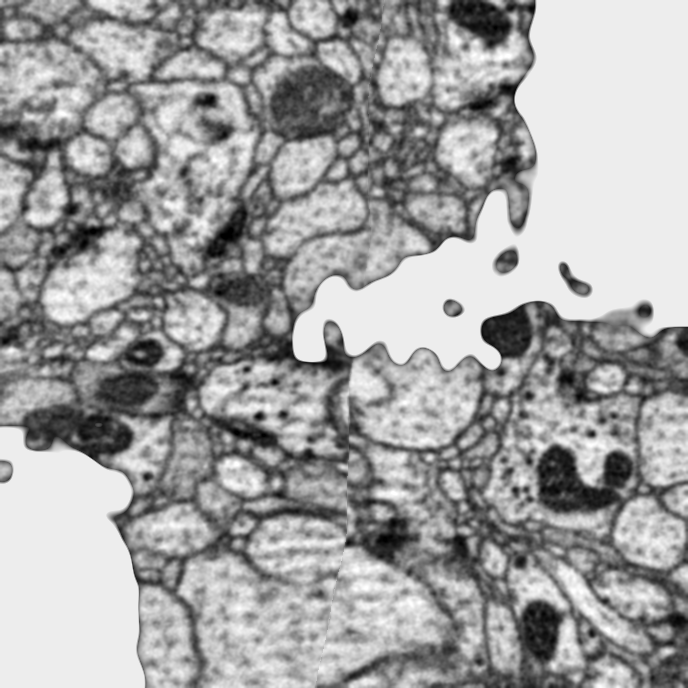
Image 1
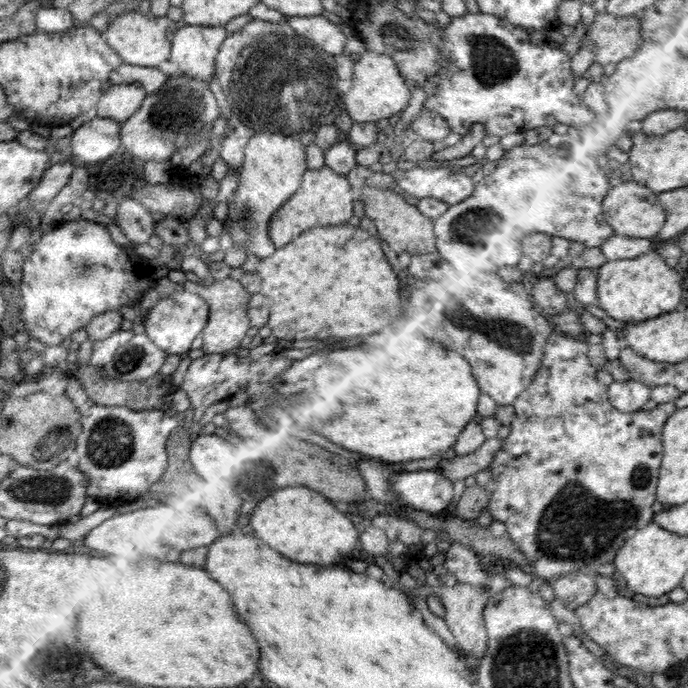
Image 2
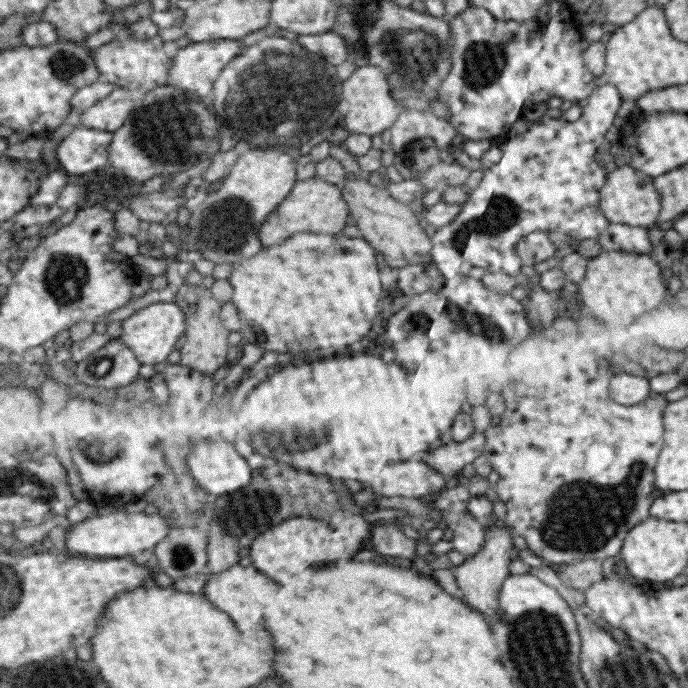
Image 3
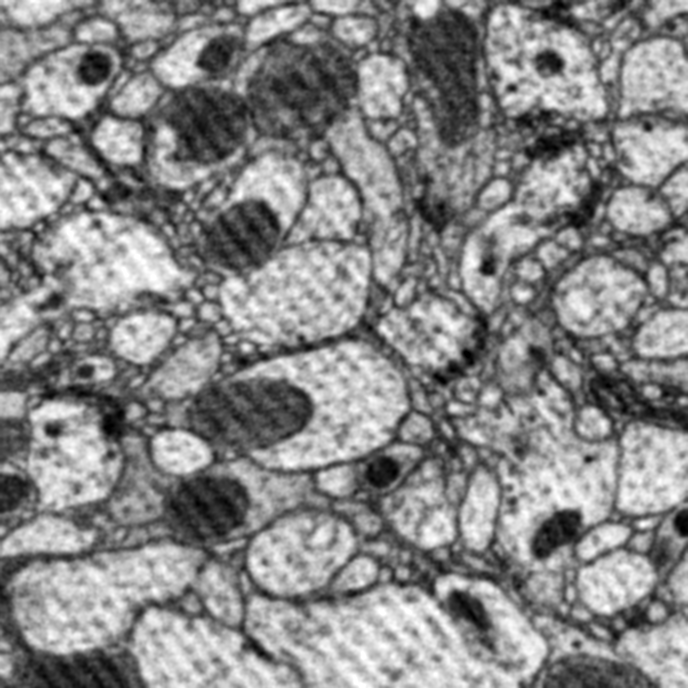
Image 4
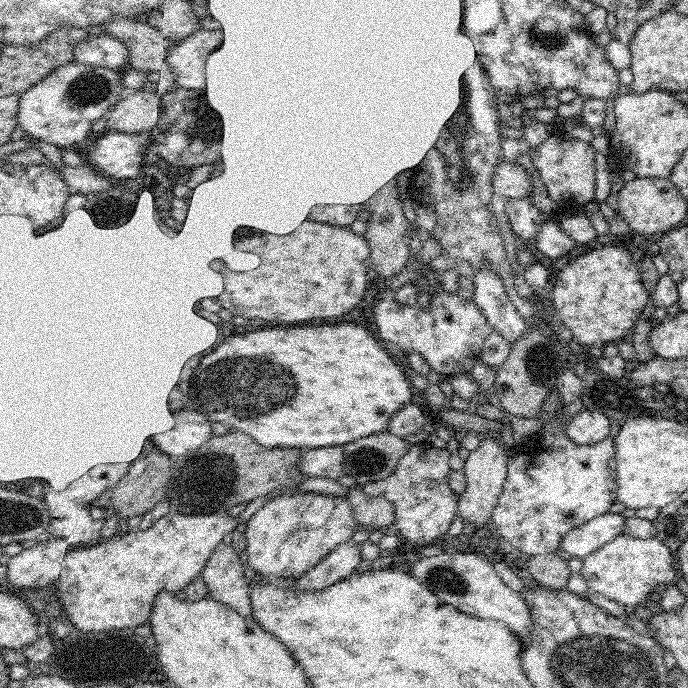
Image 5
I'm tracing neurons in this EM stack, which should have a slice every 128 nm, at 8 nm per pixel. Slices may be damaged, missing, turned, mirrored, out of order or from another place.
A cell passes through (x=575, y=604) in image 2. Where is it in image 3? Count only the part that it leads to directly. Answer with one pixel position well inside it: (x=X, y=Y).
(x=587, y=573)

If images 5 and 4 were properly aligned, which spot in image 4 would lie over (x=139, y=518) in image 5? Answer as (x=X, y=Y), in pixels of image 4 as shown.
(x=123, y=536)

